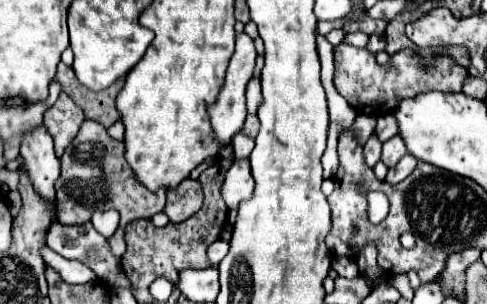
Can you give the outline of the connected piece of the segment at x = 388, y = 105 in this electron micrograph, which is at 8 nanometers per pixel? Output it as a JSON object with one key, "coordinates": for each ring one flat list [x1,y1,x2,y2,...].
{"coordinates":[[340,43,334,49,334,61,338,65,334,85,338,93,362,115,386,115,392,113,400,99,404,97,416,97,426,91,460,91,462,81,468,77,468,71,456,63,452,63,448,57,442,57,442,67,434,69,422,69,420,71,420,57,412,49,400,49,390,57,386,65,378,65,376,57,368,49,350,47,346,43]]}

